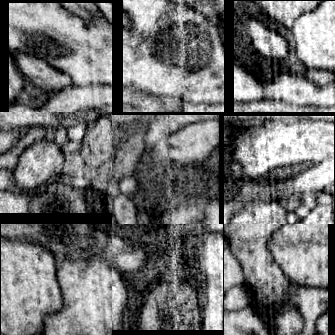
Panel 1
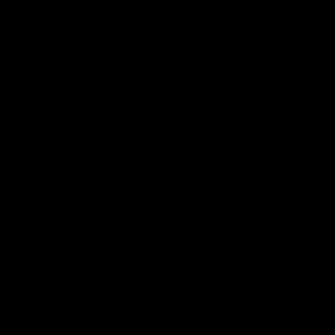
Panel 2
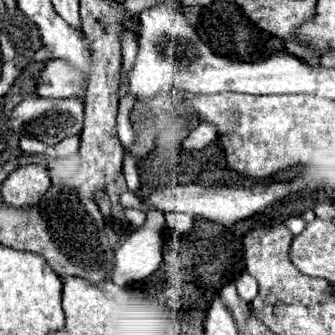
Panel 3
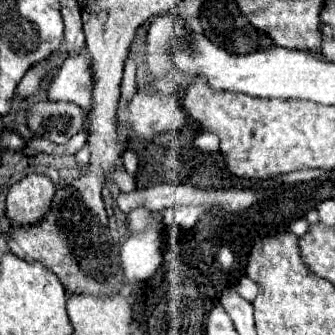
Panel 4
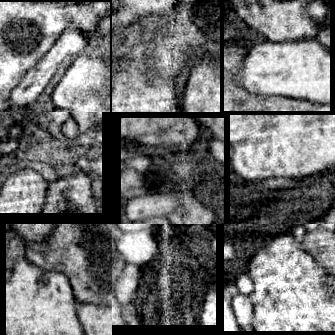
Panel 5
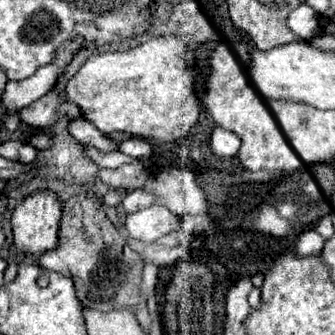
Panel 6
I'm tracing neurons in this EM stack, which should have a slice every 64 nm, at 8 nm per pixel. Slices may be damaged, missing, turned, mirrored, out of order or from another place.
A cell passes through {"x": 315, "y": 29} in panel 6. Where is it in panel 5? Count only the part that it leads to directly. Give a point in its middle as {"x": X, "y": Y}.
{"x": 317, "y": 10}

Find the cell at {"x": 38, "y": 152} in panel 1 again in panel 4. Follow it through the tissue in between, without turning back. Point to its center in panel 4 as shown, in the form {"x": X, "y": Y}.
{"x": 31, "y": 197}

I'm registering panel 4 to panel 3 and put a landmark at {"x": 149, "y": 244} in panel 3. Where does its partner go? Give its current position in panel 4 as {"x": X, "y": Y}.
{"x": 149, "y": 242}

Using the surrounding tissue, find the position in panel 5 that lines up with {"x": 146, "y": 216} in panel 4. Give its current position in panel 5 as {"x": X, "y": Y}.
{"x": 155, "y": 222}

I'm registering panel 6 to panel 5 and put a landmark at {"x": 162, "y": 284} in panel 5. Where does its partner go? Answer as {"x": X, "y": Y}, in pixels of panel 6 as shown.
{"x": 180, "y": 289}

